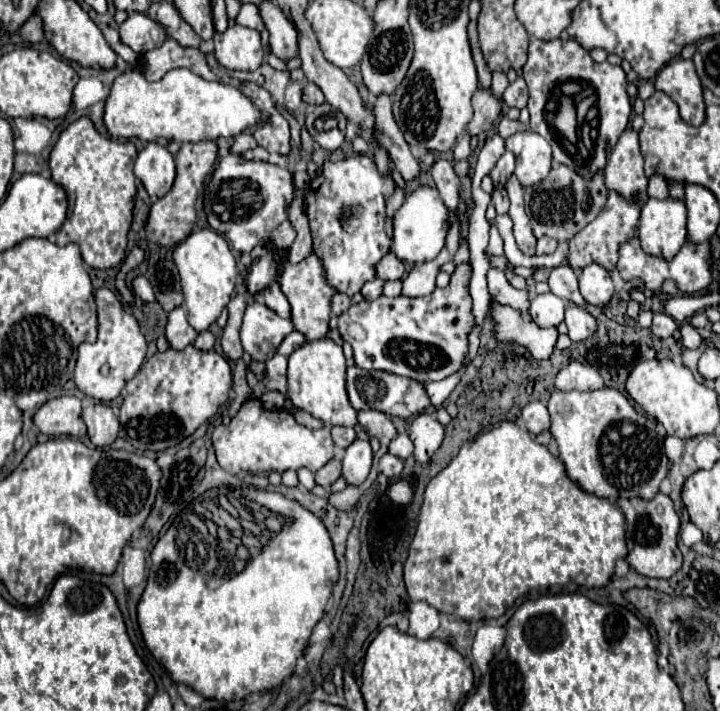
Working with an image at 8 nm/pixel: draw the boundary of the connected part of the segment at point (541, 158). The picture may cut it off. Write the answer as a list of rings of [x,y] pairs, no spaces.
[[[517,132],[507,138],[507,150],[515,154],[517,166],[515,176],[523,186],[531,186],[531,182],[541,182],[551,170],[551,146],[549,142],[531,132]]]

